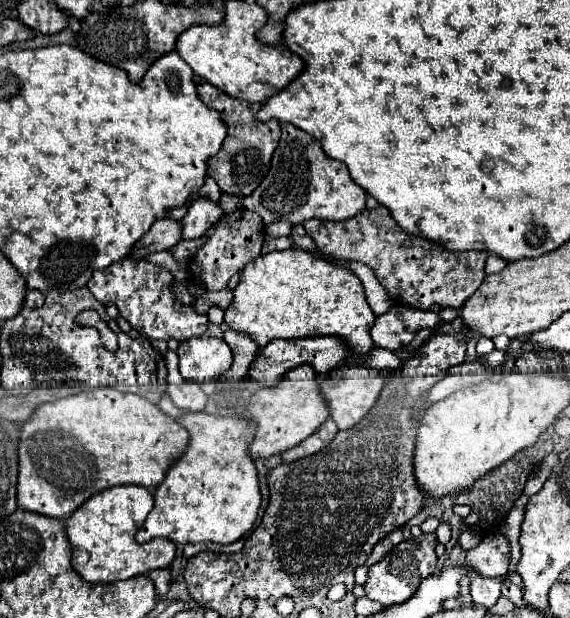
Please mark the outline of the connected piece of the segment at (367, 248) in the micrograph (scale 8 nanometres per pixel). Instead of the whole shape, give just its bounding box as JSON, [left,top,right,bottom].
[303,206,487,310]

